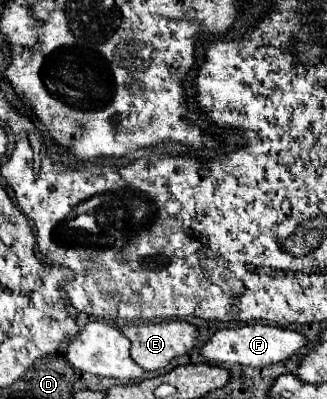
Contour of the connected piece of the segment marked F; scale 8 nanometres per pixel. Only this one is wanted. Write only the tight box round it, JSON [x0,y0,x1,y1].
[200,324,306,366]

